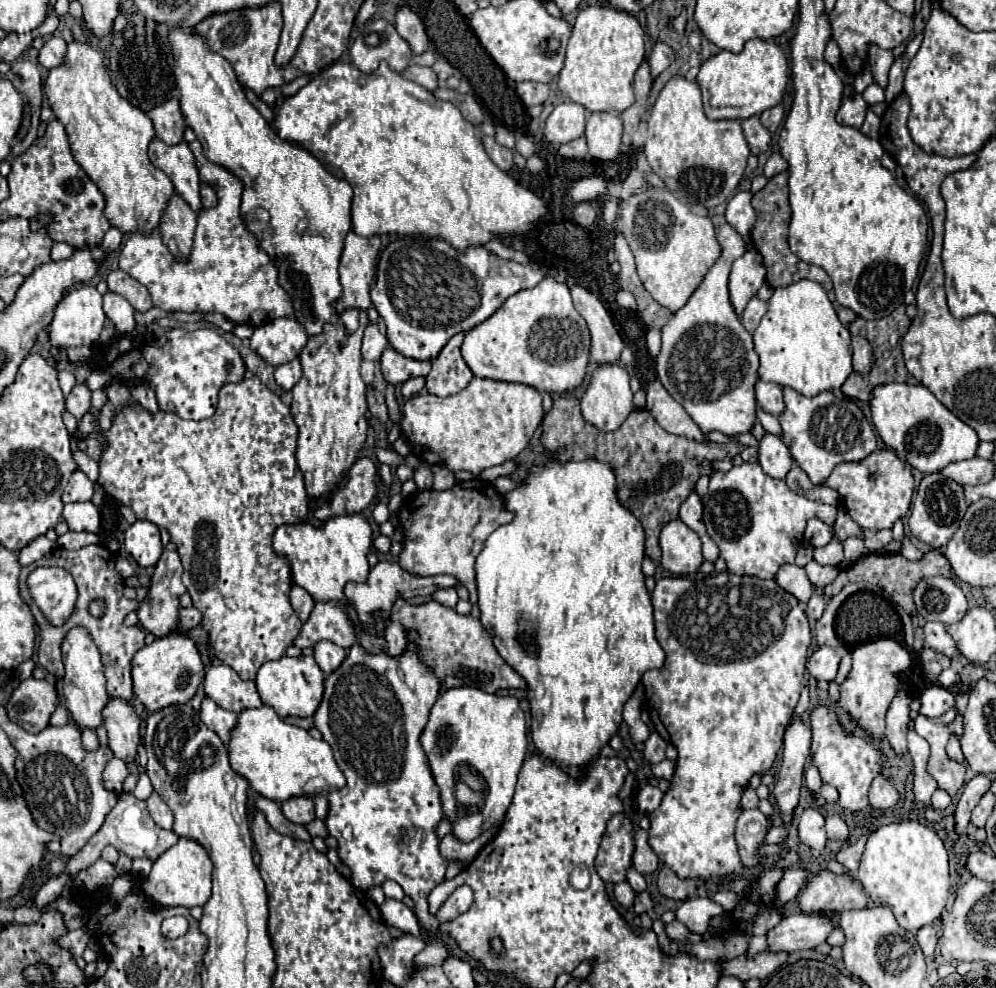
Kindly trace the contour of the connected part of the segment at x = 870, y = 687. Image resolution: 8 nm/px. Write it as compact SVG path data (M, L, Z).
M879 639L859 645L853 651L853 667L847 679L839 685L839 703L855 721L859 721L873 737L881 737L885 731L885 713L899 689L899 673L911 665L911 657L905 647L893 639Z

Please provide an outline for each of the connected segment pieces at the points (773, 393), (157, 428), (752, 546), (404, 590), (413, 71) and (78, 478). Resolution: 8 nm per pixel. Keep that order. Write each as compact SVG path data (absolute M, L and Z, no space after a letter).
M757 381L757 403L761 409L765 409L767 413L773 415L781 415L785 411L785 403L783 403L783 389L775 383L765 383L765 381Z
M257 377L251 379L243 379L239 383L225 383L219 389L219 405L217 411L213 413L213 417L203 419L203 421L187 421L181 419L177 415L171 415L167 411L157 411L157 413L149 413L143 405L139 403L125 403L123 409L119 413L115 413L113 423L107 431L101 431L99 427L99 419L97 413L91 409L87 411L87 415L83 415L83 419L79 419L77 429L81 433L81 437L85 439L91 433L97 433L101 441L107 443L107 447L103 449L103 457L99 461L99 479L97 483L101 485L101 489L105 489L107 495L111 495L113 499L117 499L119 503L131 507L137 515L137 519L147 519L151 523L163 523L163 527L171 533L171 541L177 545L177 551L181 555L183 561L183 583L187 587L187 593L193 599L193 607L201 611L203 619L201 619L201 627L207 631L209 635L209 645L213 647L215 655L225 663L231 665L239 677L243 681L255 679L257 669L271 661L271 659L281 659L285 655L285 649L295 641L295 637L301 631L301 621L295 615L295 611L291 609L289 603L289 591L291 591L291 575L289 575L289 563L279 557L273 547L271 547L271 539L273 539L273 531L275 527L279 527L279 523L295 523L295 519L307 519L307 497L305 497L305 485L303 485L303 473L295 461L295 447L297 447L297 425L293 421L291 409L289 405L285 405L275 393L271 393Z
M759 463L735 465L731 471L715 471L709 481L709 491L703 497L703 523L709 537L719 547L719 557L725 559L727 569L735 575L755 575L761 579L773 579L777 569L785 563L795 561L795 553L803 541L803 529L807 519L819 517L825 523L835 523L837 507L819 501L805 499L803 495L791 491L783 479L771 479Z
M379 561L371 573L369 573L369 581L367 583L349 583L345 587L345 595L349 595L349 599L353 601L357 613L359 613L359 619L361 623L367 623L371 627L383 627L383 619L373 619L371 613L373 611L383 611L385 617L389 617L389 611L391 611L391 605L393 601L399 597L399 595L415 595L415 597L425 597L429 599L431 593L435 589L449 589L449 587L459 587L461 583L453 577L453 575L433 575L433 577L413 577L409 575L407 571L403 571L395 561Z
M411 63L401 75L405 79L409 79L409 81L421 85L421 87L425 87L427 91L435 91L435 87L437 87L437 75L435 75L435 71L431 67L421 67L421 65Z
M75 469L75 473L69 479L69 485L65 487L63 501L65 503L91 501L91 497L93 497L93 483L89 481L89 477L81 469Z

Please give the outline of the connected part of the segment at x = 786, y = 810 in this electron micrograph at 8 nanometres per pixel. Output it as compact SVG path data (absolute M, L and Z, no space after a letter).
M801 719L793 721L785 731L783 763L771 791L771 795L775 797L773 803L785 825L793 821L793 813L799 803L803 767L805 767L805 761L809 759L809 745L811 745L809 723L803 723Z

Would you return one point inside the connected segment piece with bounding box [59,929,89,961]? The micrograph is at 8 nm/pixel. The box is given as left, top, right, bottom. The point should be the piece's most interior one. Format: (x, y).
(76, 940)

